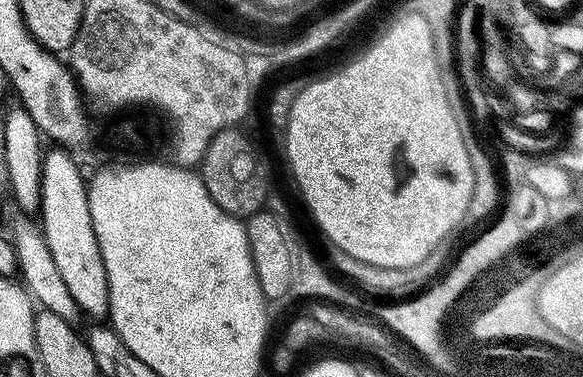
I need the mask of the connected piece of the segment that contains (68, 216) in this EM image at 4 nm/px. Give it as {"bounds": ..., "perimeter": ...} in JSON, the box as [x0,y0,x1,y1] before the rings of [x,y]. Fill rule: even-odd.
{"bounds":[38,147,110,319],"perimeter":[[[51,147],[43,154],[41,175],[41,203],[38,216],[43,217],[41,228],[50,255],[57,265],[62,282],[76,301],[84,318],[103,319],[110,314],[109,279],[105,271],[105,259],[101,259],[101,247],[97,247],[97,235],[93,231],[93,219],[89,215],[87,185],[79,174],[72,154],[63,147]]]}

